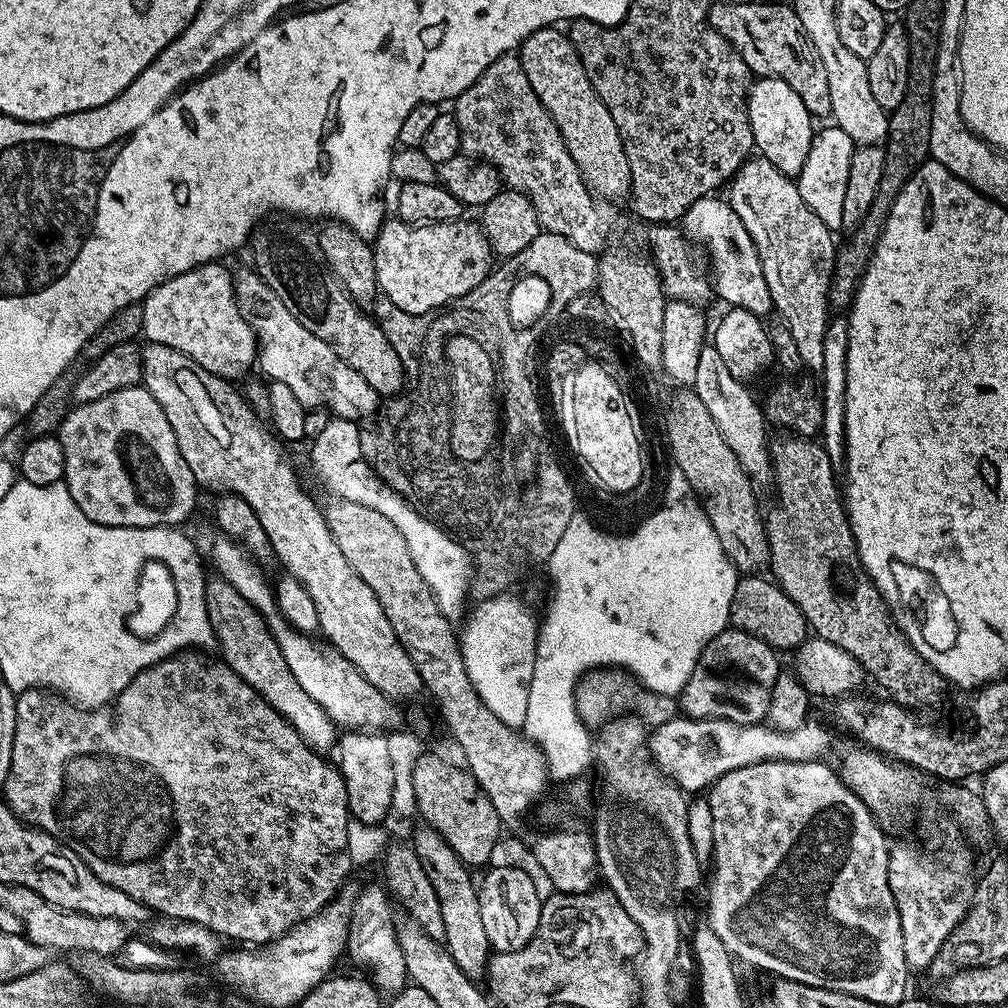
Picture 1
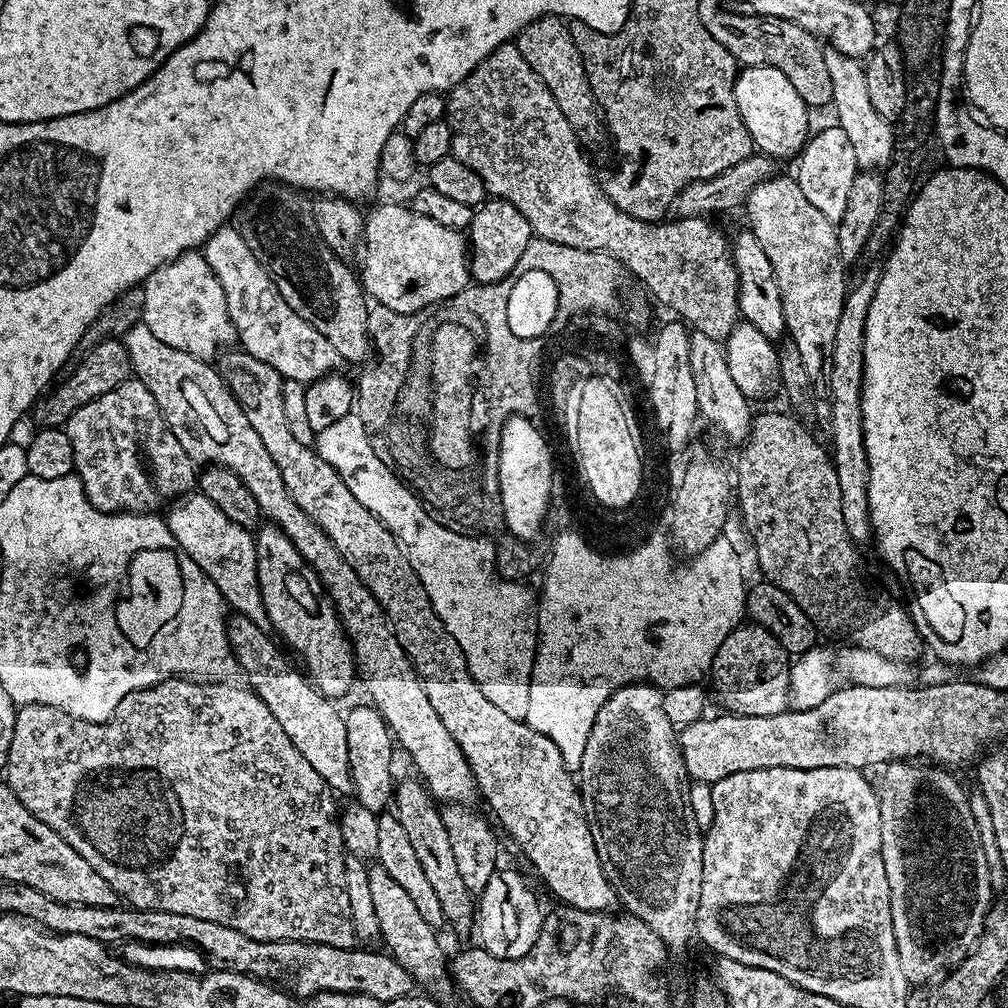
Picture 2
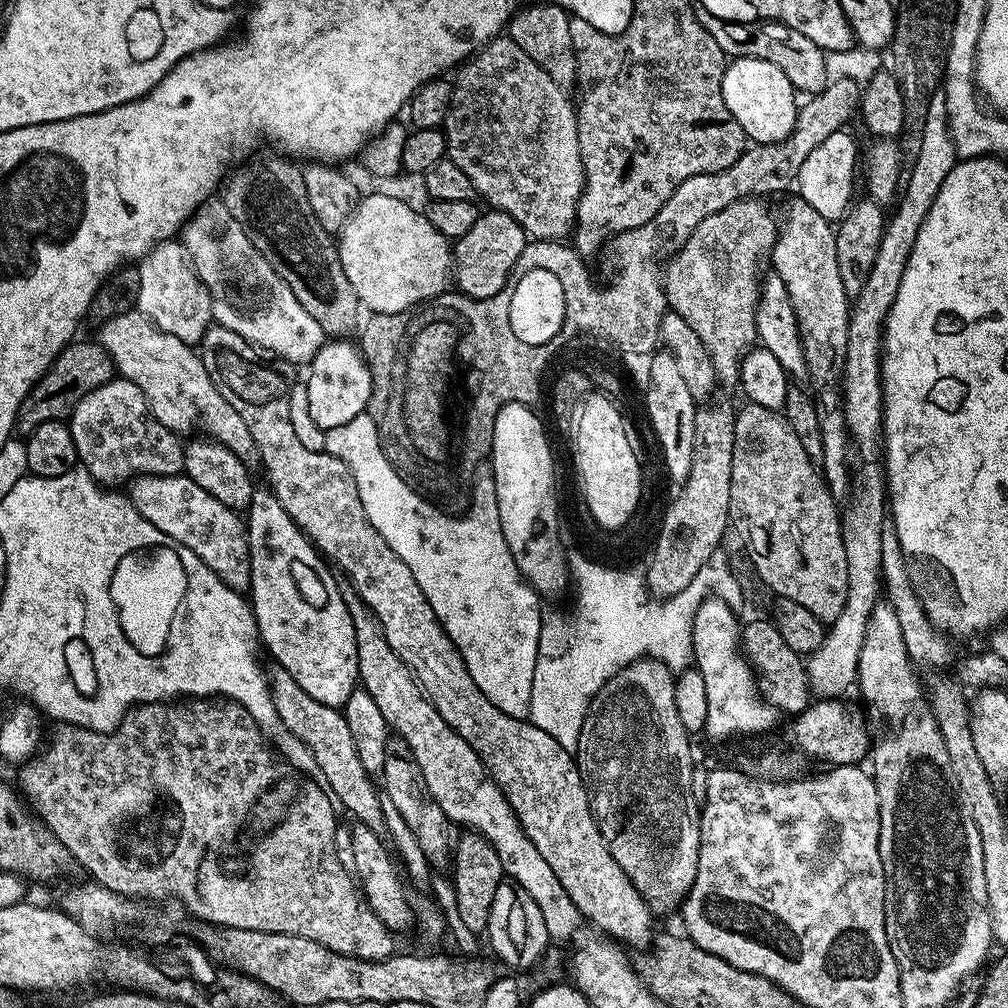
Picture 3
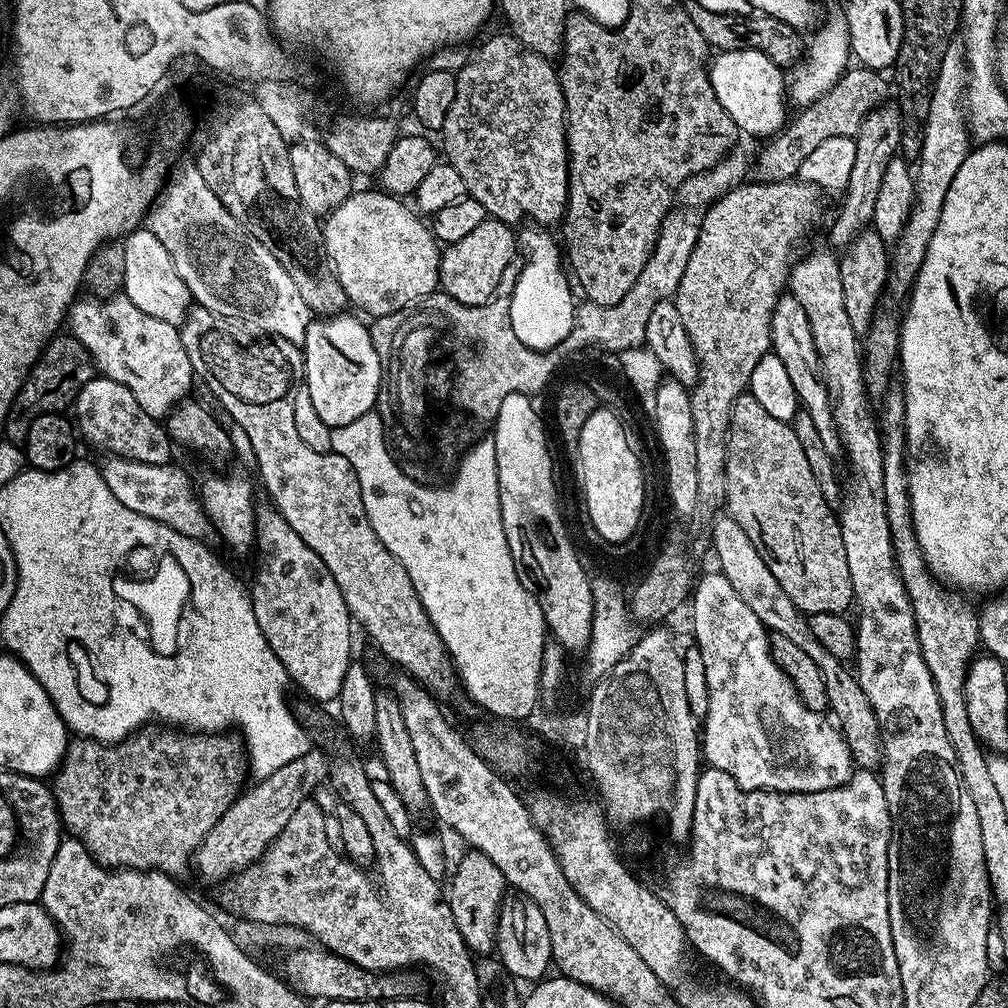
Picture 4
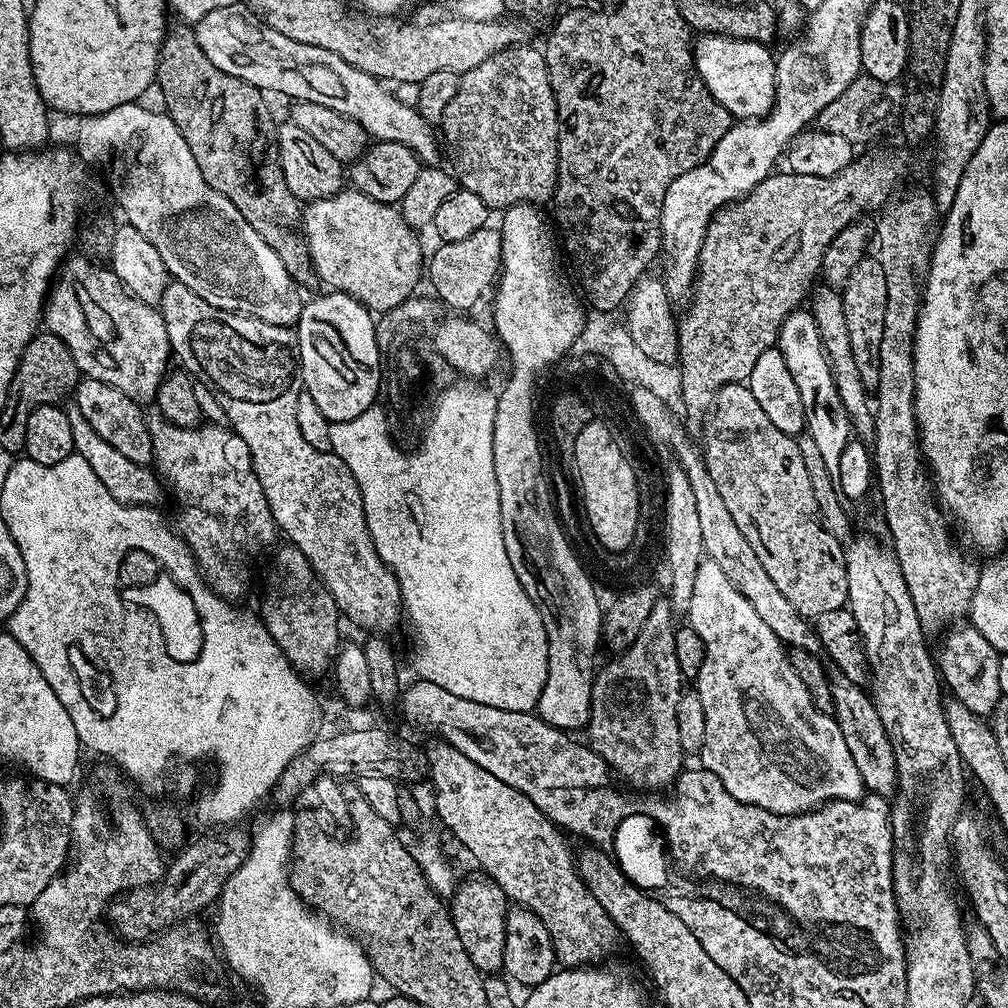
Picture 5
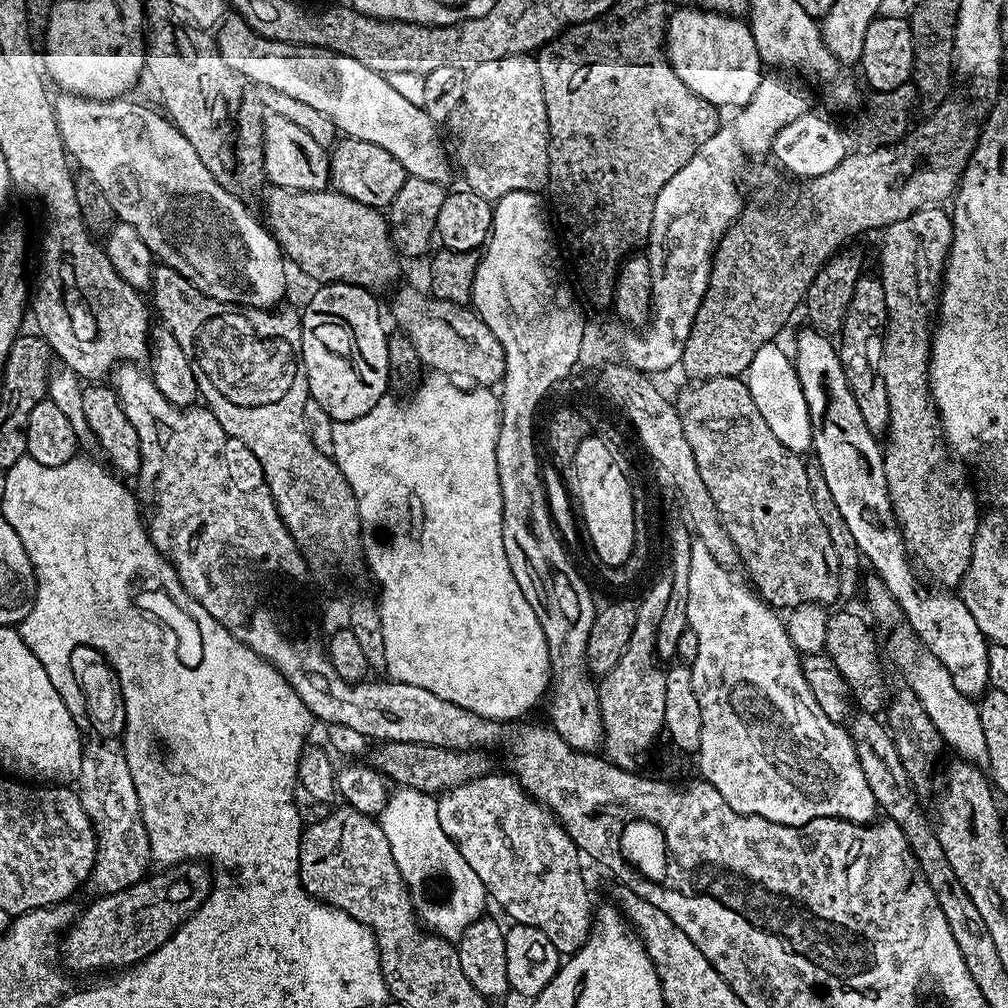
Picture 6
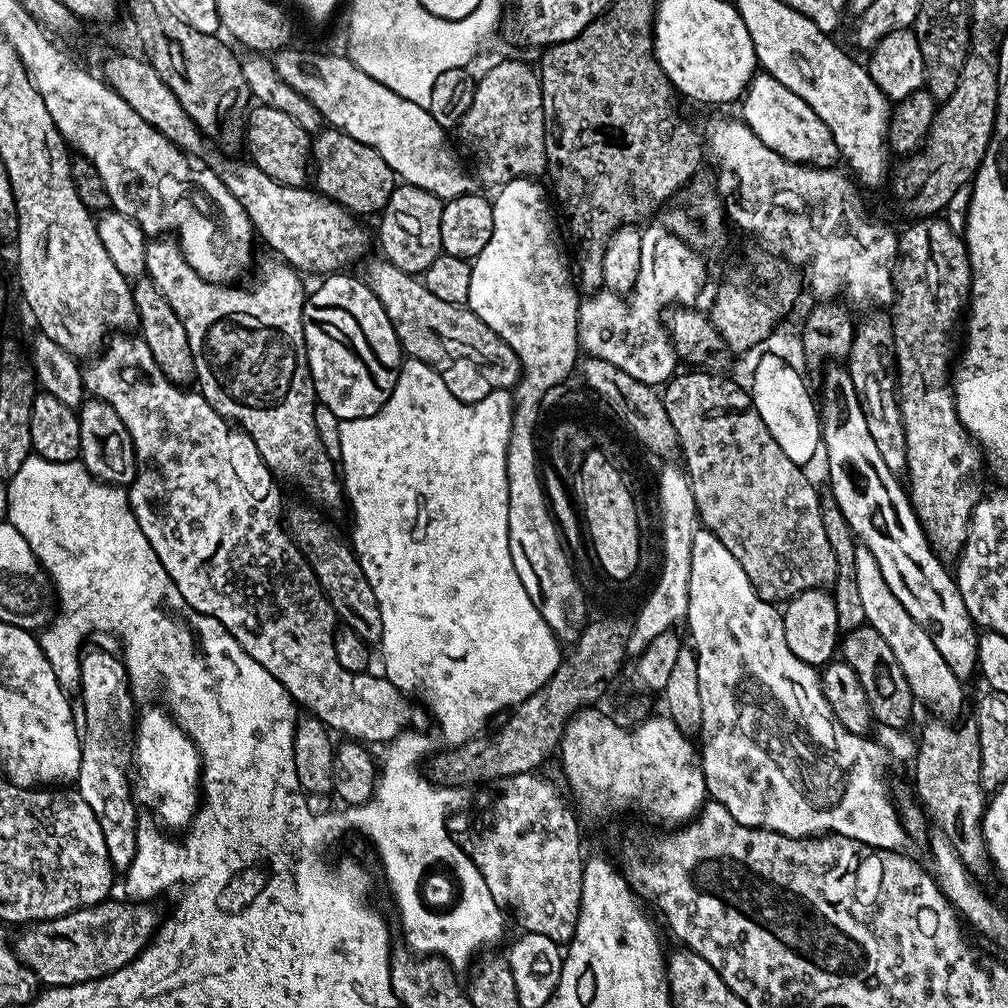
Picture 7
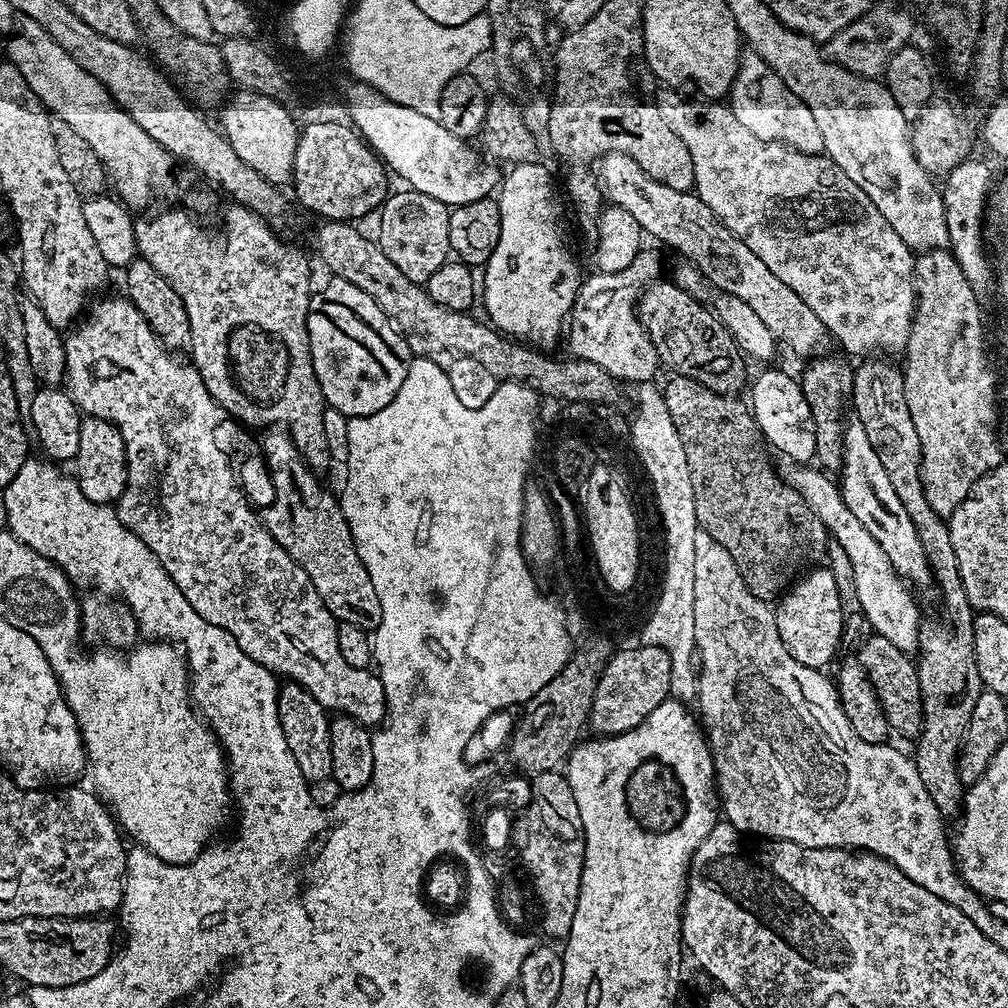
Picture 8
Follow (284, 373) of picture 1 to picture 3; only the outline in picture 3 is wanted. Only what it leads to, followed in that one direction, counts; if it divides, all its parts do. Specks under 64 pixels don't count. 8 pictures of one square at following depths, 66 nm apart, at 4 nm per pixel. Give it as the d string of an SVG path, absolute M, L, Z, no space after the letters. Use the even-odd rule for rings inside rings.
M209 206L201 207L199 211L193 215L192 219L185 223L182 229L182 237L184 236L184 240L182 239L182 247L193 270L196 271L196 276L208 287L208 293L212 296L211 319L221 328L234 330L234 334L246 338L251 344L255 344L257 348L271 354L273 357L287 360L288 363L293 366L299 366L299 364L307 365L318 354L320 345L325 343L326 333L322 330L322 326L318 326L318 322L314 322L314 317L310 315L308 311L302 310L302 302L298 302L298 298L294 298L294 290L290 290L290 286L286 286L286 282L280 277L278 270L274 270L274 266L270 266L270 262L266 262L264 255L254 246L254 242L250 242L246 230L242 230L242 226L239 222L237 222L227 210L215 212L214 209L208 207Z

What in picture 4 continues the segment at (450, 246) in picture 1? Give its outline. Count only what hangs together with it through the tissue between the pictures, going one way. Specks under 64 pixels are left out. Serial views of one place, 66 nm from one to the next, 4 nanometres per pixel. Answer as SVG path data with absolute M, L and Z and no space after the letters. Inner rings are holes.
M353 191L342 206L333 208L322 220L324 255L349 305L353 309L361 308L356 309L361 313L369 312L372 318L401 312L437 291L442 251L431 227L425 221L423 224L401 197L375 191Z

